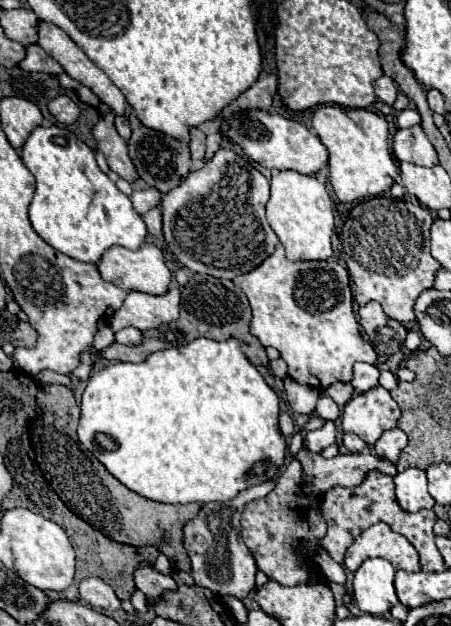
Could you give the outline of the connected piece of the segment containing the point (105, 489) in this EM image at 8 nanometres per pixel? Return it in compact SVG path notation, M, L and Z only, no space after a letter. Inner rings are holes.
M39 387L37 401L41 403L43 415L41 419L31 423L31 443L45 479L61 497L61 501L93 529L101 531L105 537L133 547L153 545L157 547L157 551L171 559L169 563L173 571L189 573L191 561L183 547L183 525L197 517L201 507L197 503L163 505L141 499L141 495L129 491L123 483L109 475L109 471L105 471L105 467L101 467L101 463L91 453L83 451L77 441L75 429L79 421L79 405L67 387ZM165 535L169 535L169 541L165 541Z

